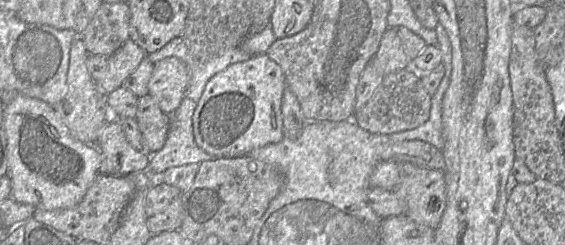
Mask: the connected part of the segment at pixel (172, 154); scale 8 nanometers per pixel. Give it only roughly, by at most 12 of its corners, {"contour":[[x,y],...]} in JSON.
{"contour":[[184,97],[172,113],[164,146],[146,170],[216,160],[193,134],[197,102]]}

